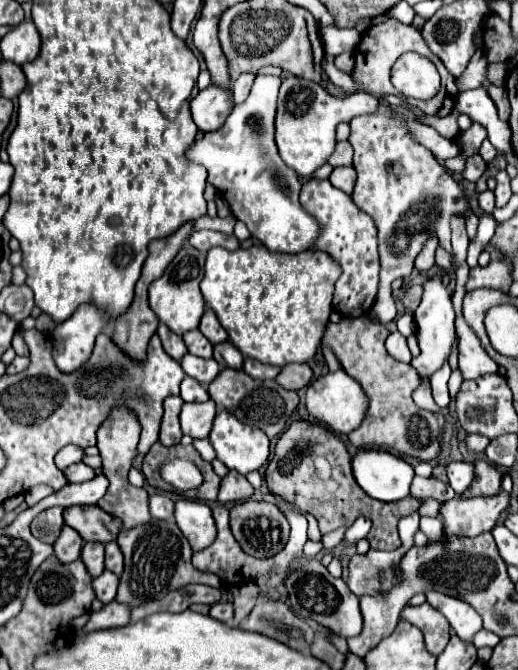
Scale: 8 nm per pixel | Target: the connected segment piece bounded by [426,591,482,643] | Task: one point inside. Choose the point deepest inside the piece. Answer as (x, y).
(463, 619)

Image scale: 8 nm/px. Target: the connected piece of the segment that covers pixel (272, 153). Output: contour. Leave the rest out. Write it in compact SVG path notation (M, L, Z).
M256 75L248 99L234 105L222 129L204 133L192 145L188 157L208 169L208 183L228 201L232 215L246 223L252 237L260 239L270 251L296 253L312 249L320 235L318 221L300 205L300 179L288 169L274 143L274 115L280 77Z

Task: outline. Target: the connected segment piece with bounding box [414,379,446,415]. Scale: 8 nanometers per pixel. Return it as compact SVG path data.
M422 379L422 385L416 389L416 393L414 393L414 403L416 403L418 407L428 409L428 411L438 413L438 415L444 415L444 413L446 413L444 409L440 409L440 407L434 403L434 399L432 399L432 395L430 395L430 381L428 381L428 379Z

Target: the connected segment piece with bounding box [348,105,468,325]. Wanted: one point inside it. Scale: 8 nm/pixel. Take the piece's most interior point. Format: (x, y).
(410, 196)

